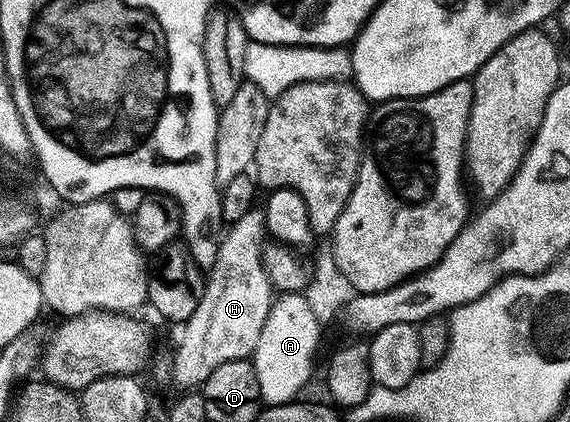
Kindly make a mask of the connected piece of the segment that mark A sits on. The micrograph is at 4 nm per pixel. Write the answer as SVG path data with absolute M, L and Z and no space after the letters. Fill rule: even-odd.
M304 293L282 294L273 301L267 322L259 334L259 341L251 355L258 377L260 396L265 406L293 402L313 372L313 360L319 348L323 324L311 311Z

